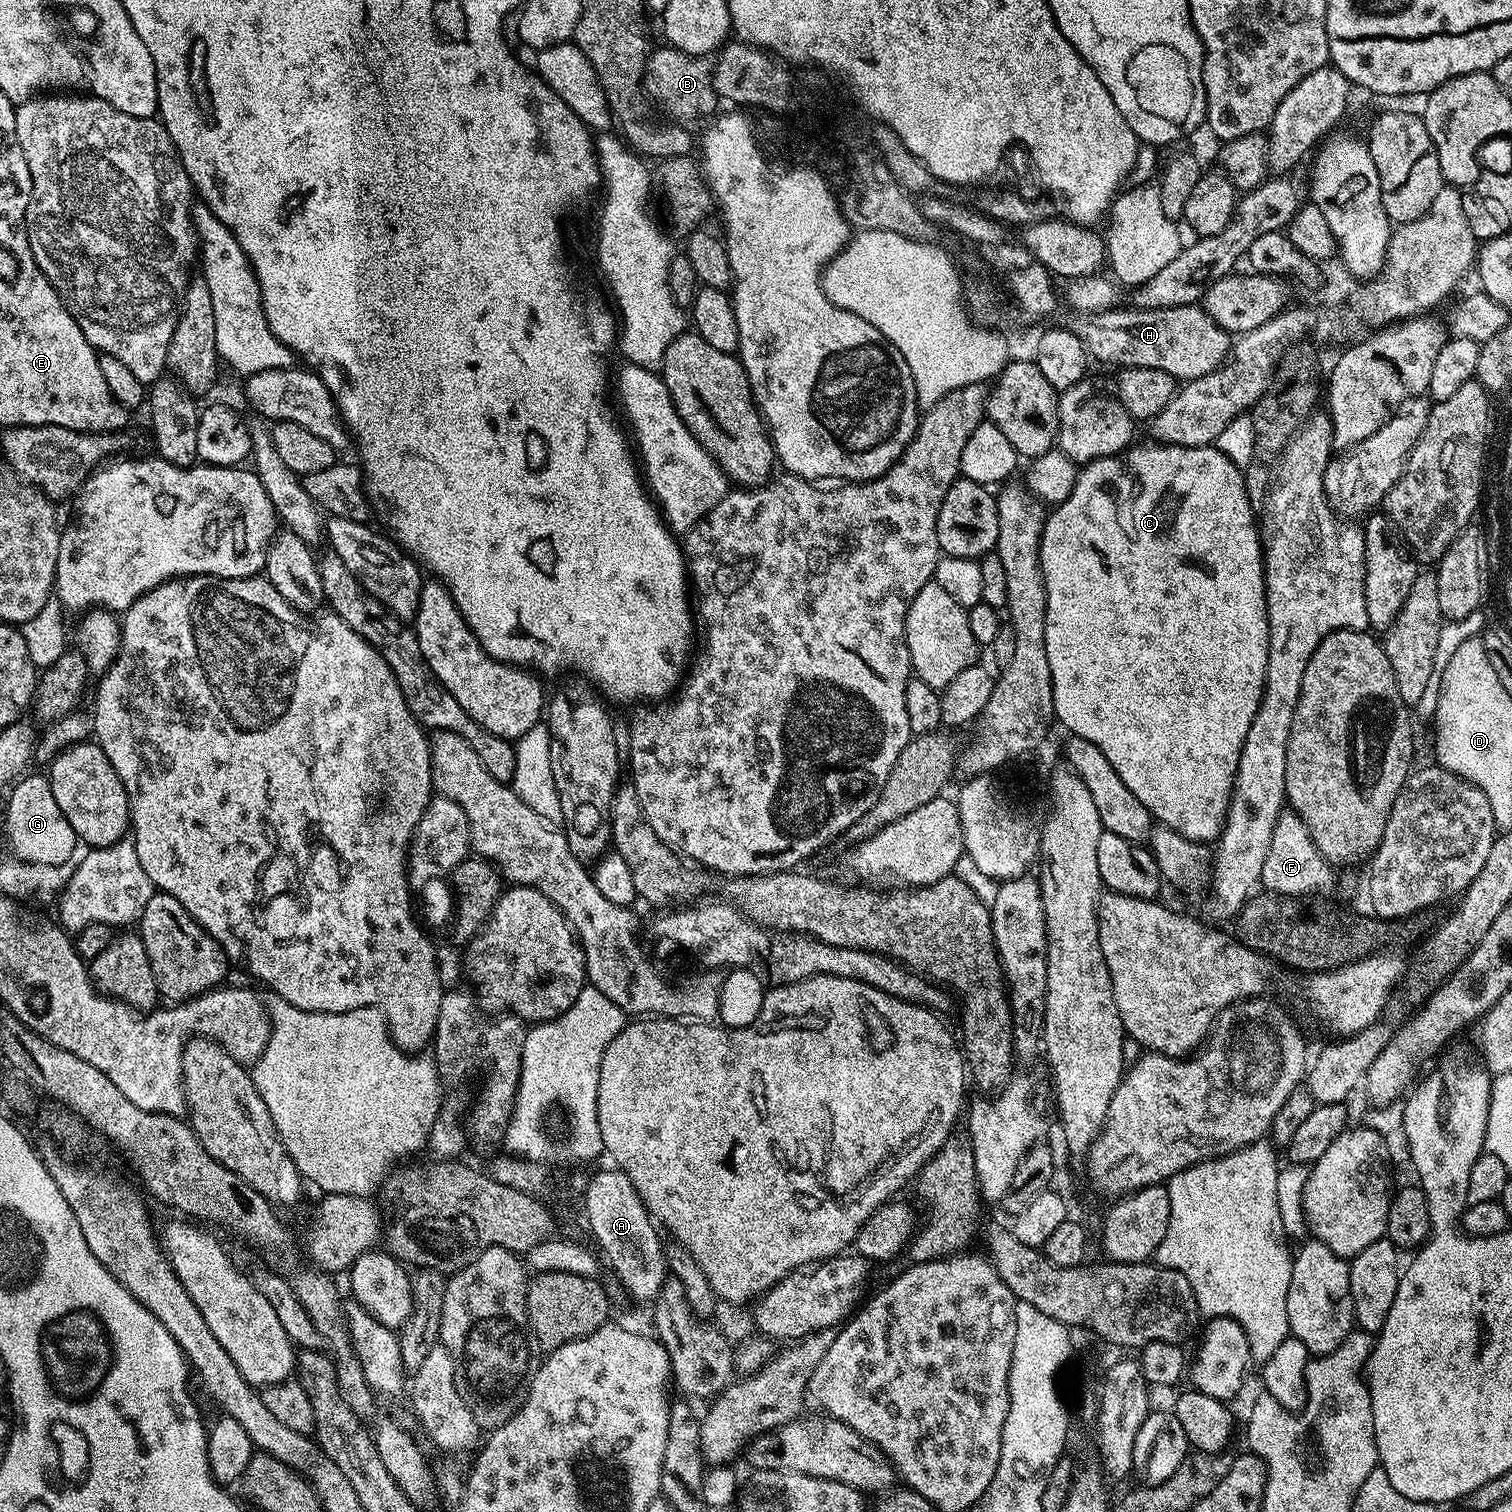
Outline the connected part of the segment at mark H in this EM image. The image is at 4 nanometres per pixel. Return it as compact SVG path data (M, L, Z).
M1199 303L1187 304L1186 306L1174 306L1173 308L1137 308L1135 306L1117 306L1111 312L1078 312L1069 315L1069 320L1066 320L1066 327L1074 334L1078 334L1078 338L1086 346L1089 357L1093 361L1101 360L1104 364L1116 364L1120 368L1149 368L1150 370L1162 370L1166 374L1170 374L1173 380L1177 382L1187 382L1190 380L1197 380L1206 374L1213 372L1215 368L1220 367L1221 364L1227 361L1234 343L1233 337L1226 330L1222 330L1222 326L1215 324L1206 313Z

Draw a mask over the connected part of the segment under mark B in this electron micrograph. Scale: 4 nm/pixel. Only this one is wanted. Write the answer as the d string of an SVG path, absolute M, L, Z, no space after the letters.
M671 46L663 47L657 52L655 49L649 55L648 66L644 70L642 88L647 99L651 103L653 100L672 119L669 120L672 122L688 122L684 120L696 120L699 116L711 117L717 111L715 108L718 103L712 85L713 61L703 56L691 56Z

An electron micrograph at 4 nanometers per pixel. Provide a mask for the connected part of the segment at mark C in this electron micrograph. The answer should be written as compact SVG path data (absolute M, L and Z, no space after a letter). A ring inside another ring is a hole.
M1136 442L1136 443L1133 443L1133 444L1132 444L1132 445L1131 445L1131 446L1129 446L1129 447L1127 447L1127 448L1125 448L1125 449L1124 449L1124 451L1123 451L1123 452L1119 452L1119 453L1118 453L1118 455L1117 455L1117 456L1107 456L1107 457L1106 457L1106 458L1102 458L1102 459L1101 459L1101 460L1091 460L1091 461L1090 461L1090 462L1089 462L1089 464L1086 464L1086 465L1083 465L1083 467L1081 467L1081 468L1080 468L1080 469L1079 469L1079 471L1077 471L1077 474L1076 474L1076 481L1075 481L1075 482L1074 482L1074 490L1070 490L1070 494L1069 494L1069 495L1068 495L1068 497L1067 497L1067 498L1065 498L1065 499L1064 499L1064 501L1063 501L1063 502L1062 502L1062 503L1060 503L1060 504L1058 504L1058 505L1055 505L1055 507L1053 507L1053 508L1052 508L1052 509L1051 509L1051 511L1049 511L1049 512L1048 512L1048 513L1047 513L1047 516L1046 516L1046 519L1045 519L1045 521L1044 521L1044 529L1043 529L1043 530L1042 530L1042 534L1041 534L1041 535L1040 535L1040 569L1041 569L1041 570L1042 570L1042 574L1043 574L1043 575L1044 575L1044 589L1045 589L1045 590L1046 590L1046 662L1050 662L1050 678L1051 678L1051 679L1052 679L1052 693L1053 693L1053 694L1054 694L1054 716L1055 716L1055 719L1056 719L1056 720L1057 720L1057 721L1059 721L1059 723L1060 723L1060 720L1061 720L1061 722L1062 722L1062 723L1064 723L1064 724L1065 724L1065 726L1066 726L1066 727L1068 727L1068 728L1069 728L1069 729L1068 729L1068 730L1067 730L1067 731L1068 731L1068 732L1069 732L1069 733L1071 733L1071 735L1073 735L1073 736L1081 736L1081 737L1082 737L1082 738L1086 738L1086 739L1087 739L1087 740L1089 740L1089 741L1090 741L1090 742L1094 742L1094 746L1098 746L1098 750L1102 750L1102 754L1106 754L1106 758L1107 758L1107 760L1109 760L1109 761L1110 761L1110 766L1114 766L1114 770L1118 770L1118 778L1122 778L1122 782L1126 782L1126 787L1127 787L1127 788L1129 788L1129 789L1130 789L1130 791L1131 791L1131 792L1133 792L1133 793L1134 793L1134 798L1138 798L1138 802L1142 802L1142 806L1146 806L1146 810L1147 810L1147 811L1148 811L1148 813L1149 813L1149 814L1151 814L1151 815L1152 815L1152 818L1153 818L1153 821L1156 821L1156 822L1159 822L1159 823L1160 823L1160 824L1161 824L1161 825L1163 825L1163 827L1165 827L1165 828L1169 828L1169 829L1170 829L1170 830L1174 830L1174 831L1175 831L1175 832L1177 832L1177 833L1178 833L1178 834L1182 834L1182 835L1183 835L1183 836L1184 836L1184 837L1186 837L1186 839L1188 839L1188 840L1194 840L1194 841L1197 841L1197 842L1205 842L1205 841L1204 841L1204 840L1209 840L1209 842L1212 842L1212 841L1215 841L1215 840L1216 840L1216 839L1217 839L1217 837L1219 837L1219 835L1220 835L1220 832L1221 832L1221 830L1222 830L1222 829L1223 829L1223 828L1224 828L1224 817L1225 817L1225 816L1227 816L1227 814L1228 814L1228 802L1229 802L1229 800L1231 800L1231 798L1232 798L1232 784L1233 784L1233 782L1235 782L1235 781L1236 781L1236 771L1237 771L1237 770L1238 770L1238 762L1239 762L1239 761L1240 761L1240 751L1241 751L1241 750L1242 750L1242 746L1243 746L1243 745L1244 745L1244 743L1245 743L1245 742L1246 742L1246 734L1247 734L1247 733L1248 733L1248 731L1249 731L1249 730L1250 730L1250 722L1254 722L1254 714L1255 714L1255 713L1256 713L1256 711L1257 711L1257 710L1259 710L1259 709L1260 709L1260 699L1261 699L1261 698L1262 698L1262 697L1263 697L1263 696L1264 696L1264 679L1265 679L1265 678L1266 678L1266 666L1267 666L1267 665L1268 665L1268 647L1269 647L1269 646L1270 646L1270 634L1269 634L1269 633L1268 633L1268 603L1267 603L1267 602L1266 602L1266 598L1265 598L1265 597L1264 597L1264 550L1263 550L1263 547L1262 547L1262 532L1261 532L1261 529L1260 529L1260 528L1259 528L1259 527L1258 527L1258 516L1257 516L1257 513L1256 513L1256 512L1255 512L1255 511L1254 511L1254 509L1253 509L1253 507L1252 507L1252 503L1251 503L1251 502L1250 502L1250 498L1249 498L1249 497L1248 497L1248 495L1247 495L1247 494L1246 494L1246 486L1245 486L1245 485L1244 485L1244 477L1245 477L1245 473L1244 473L1244 472L1243 472L1243 471L1242 471L1242 469L1240 469L1240 467L1238 467L1238 465L1237 465L1237 464L1235 464L1235 463L1234 463L1234 462L1230 462L1230 458L1226 458L1226 454L1222 454L1222 453L1221 453L1221 452L1220 452L1220 450L1219 450L1219 448L1217 448L1217 447L1215 447L1215 446L1209 446L1209 447L1207 447L1207 448L1183 448L1183 447L1182 447L1182 446L1178 446L1178 445L1177 445L1177 444L1162 444L1162 443L1159 443L1159 442L1147 442L1147 443L1148 443L1148 444L1139 444L1139 442Z

